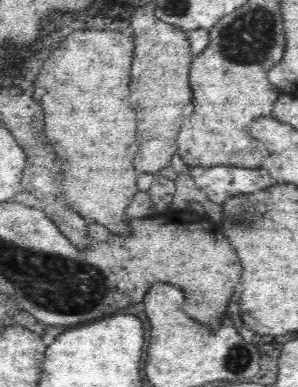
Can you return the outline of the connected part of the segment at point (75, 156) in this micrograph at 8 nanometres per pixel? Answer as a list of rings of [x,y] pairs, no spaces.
[[[91,29],[71,33],[43,63],[30,92],[45,113],[47,139],[63,161],[62,188],[68,203],[85,219],[93,219],[110,232],[122,236],[130,232],[131,215],[126,215],[126,209],[140,191],[137,171],[133,169],[133,157],[137,153],[137,147],[131,147],[131,143],[135,143],[135,111],[131,107],[129,97],[133,51],[133,35],[129,37],[124,31]]]

